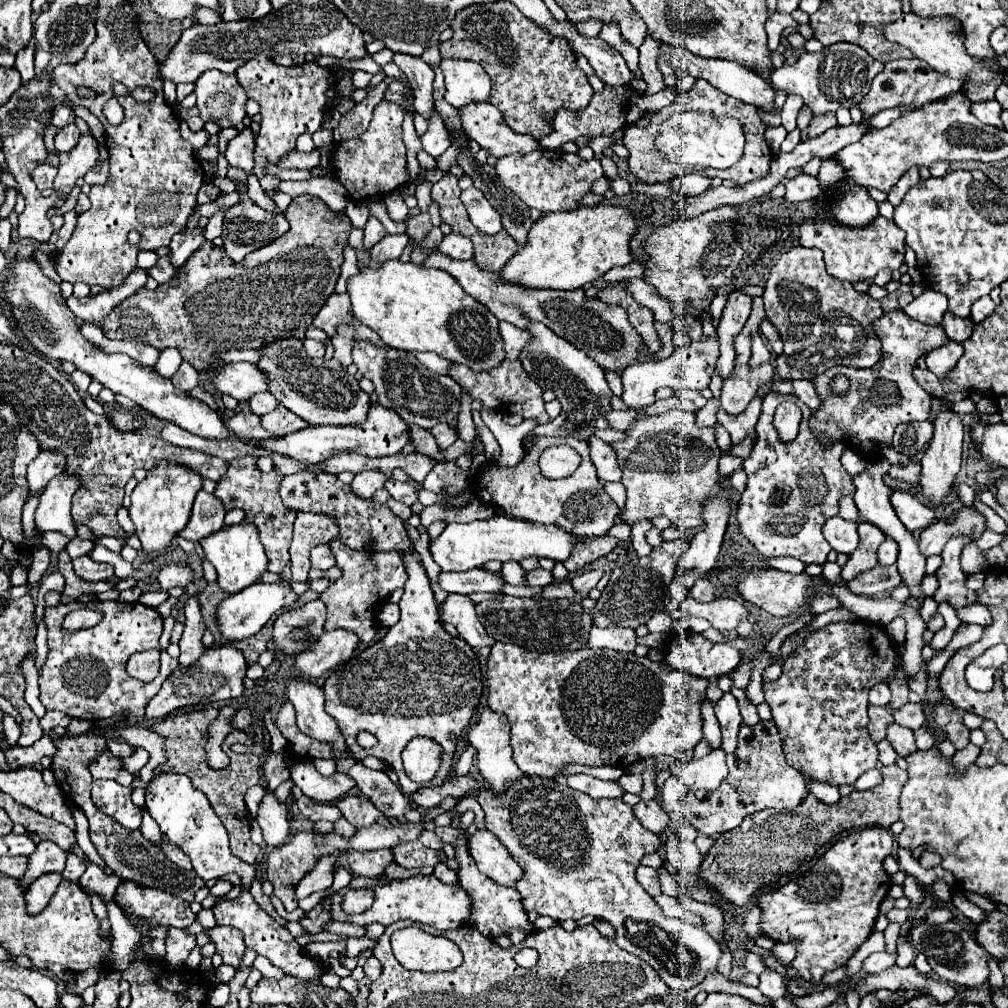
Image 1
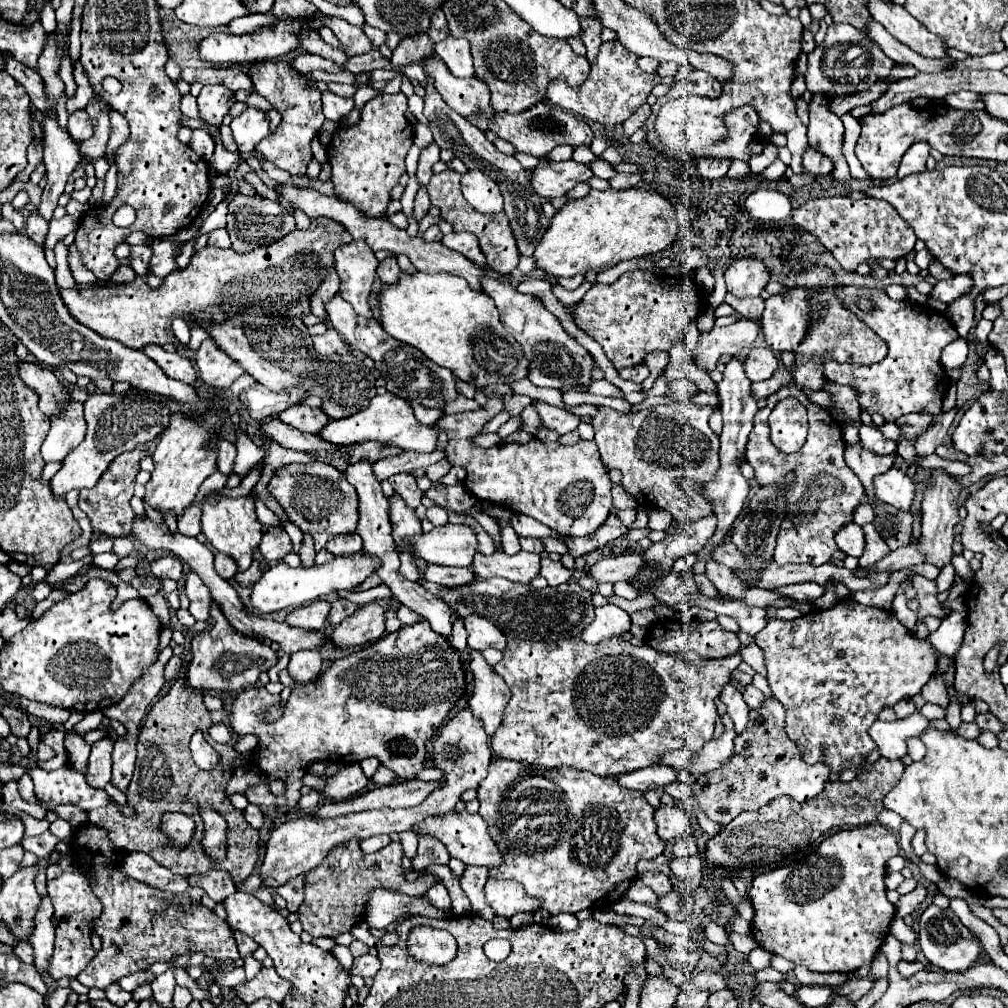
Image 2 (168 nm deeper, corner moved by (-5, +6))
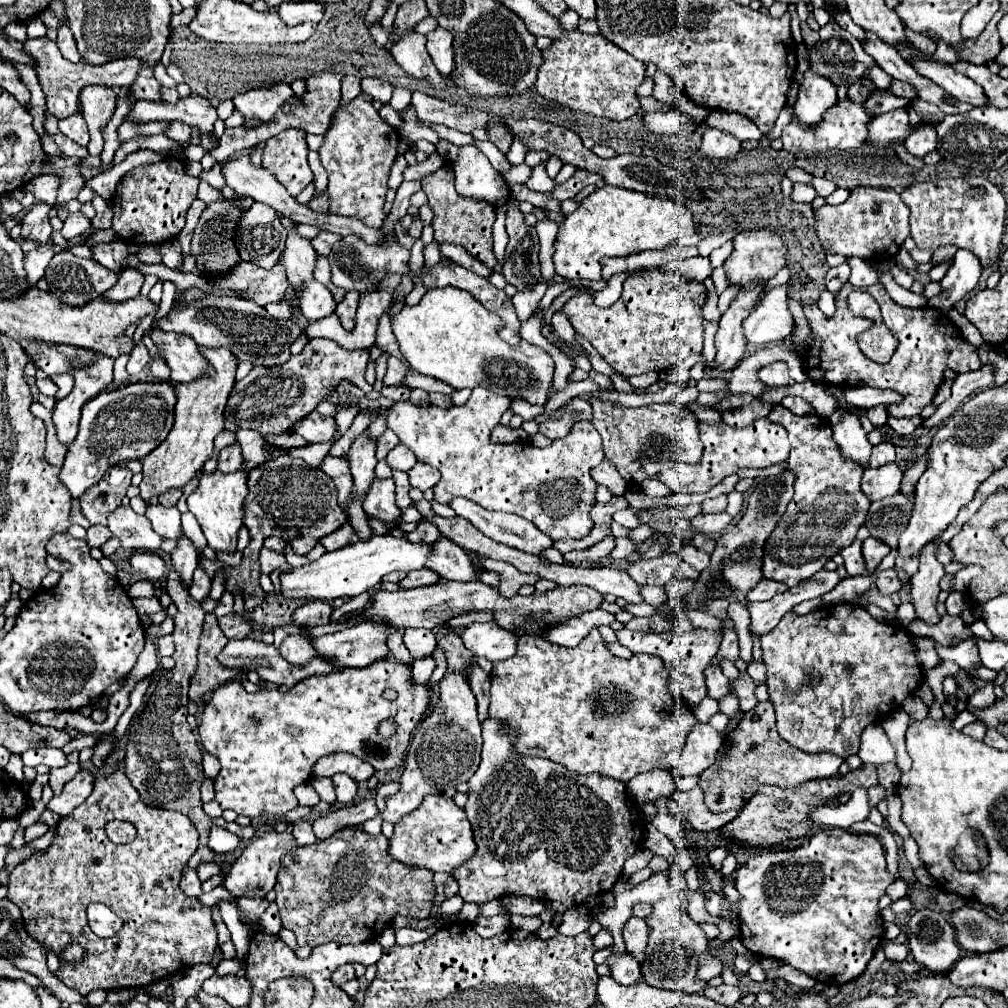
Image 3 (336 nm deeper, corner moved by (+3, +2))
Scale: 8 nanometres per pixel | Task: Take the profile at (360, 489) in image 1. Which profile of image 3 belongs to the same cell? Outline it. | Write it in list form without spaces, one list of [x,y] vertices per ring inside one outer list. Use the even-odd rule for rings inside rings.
[[[397,445],[397,447],[385,457],[385,461],[387,461],[387,465],[389,465],[391,469],[405,471],[405,473],[411,471],[411,467],[417,463],[413,451],[409,451],[405,445]]]

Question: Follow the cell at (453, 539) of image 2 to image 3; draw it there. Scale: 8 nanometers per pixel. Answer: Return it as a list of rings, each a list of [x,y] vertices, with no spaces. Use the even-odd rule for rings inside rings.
[[[373,535],[369,541],[357,541],[351,547],[343,547],[331,553],[321,555],[317,561],[291,569],[279,575],[279,597],[285,601],[333,601],[341,597],[357,597],[381,583],[381,577],[393,571],[413,571],[425,567],[425,561],[431,557],[433,543],[413,543],[405,537]]]

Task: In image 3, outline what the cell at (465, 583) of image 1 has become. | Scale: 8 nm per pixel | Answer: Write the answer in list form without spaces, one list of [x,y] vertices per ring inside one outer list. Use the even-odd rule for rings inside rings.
[[[423,567],[417,571],[409,571],[407,577],[399,583],[399,587],[411,589],[411,587],[425,587],[425,585],[435,585],[435,583],[441,583],[441,577],[435,571]]]

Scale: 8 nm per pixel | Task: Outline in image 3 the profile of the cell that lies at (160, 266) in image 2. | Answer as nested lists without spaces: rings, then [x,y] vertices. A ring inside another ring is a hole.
[[[127,267],[121,275],[119,275],[119,283],[109,289],[107,293],[103,293],[105,299],[111,299],[111,301],[127,301],[127,299],[133,299],[139,295],[141,291],[141,285],[143,285],[143,273],[135,267]]]

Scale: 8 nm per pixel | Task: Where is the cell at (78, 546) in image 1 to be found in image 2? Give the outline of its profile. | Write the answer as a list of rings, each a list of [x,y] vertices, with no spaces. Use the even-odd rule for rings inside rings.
[[[111,537],[95,539],[95,541],[91,541],[89,549],[93,551],[93,555],[97,555],[97,553],[105,553],[105,551],[111,551],[111,549],[113,549],[113,539],[111,539]]]

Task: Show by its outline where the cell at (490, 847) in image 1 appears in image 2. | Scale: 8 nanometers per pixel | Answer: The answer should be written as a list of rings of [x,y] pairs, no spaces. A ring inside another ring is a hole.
[[[447,811],[445,815],[437,815],[437,817],[431,817],[431,819],[425,819],[421,823],[417,823],[413,829],[411,829],[417,837],[433,837],[437,841],[441,841],[449,853],[449,857],[453,859],[459,859],[463,861],[465,865],[483,865],[483,867],[497,867],[499,861],[503,861],[499,849],[495,847],[493,839],[489,837],[489,831],[487,831],[487,823],[483,821],[483,817],[479,813],[471,815],[467,811]]]

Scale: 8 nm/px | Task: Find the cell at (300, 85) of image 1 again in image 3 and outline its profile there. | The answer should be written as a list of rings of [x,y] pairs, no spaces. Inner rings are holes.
[[[289,127],[287,131],[267,139],[267,147],[263,151],[263,167],[271,171],[271,175],[275,175],[279,183],[283,183],[295,197],[313,181],[307,153],[309,149],[305,131],[299,127]]]

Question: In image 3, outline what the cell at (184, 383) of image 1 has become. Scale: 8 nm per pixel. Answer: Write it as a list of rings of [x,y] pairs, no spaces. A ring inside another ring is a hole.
[[[155,357],[155,359],[151,359],[151,373],[153,373],[153,377],[157,377],[159,381],[169,381],[171,369],[167,367],[167,363],[163,363],[161,357]]]

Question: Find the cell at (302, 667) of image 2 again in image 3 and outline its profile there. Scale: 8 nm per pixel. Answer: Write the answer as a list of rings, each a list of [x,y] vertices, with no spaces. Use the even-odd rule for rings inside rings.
[[[287,637],[281,643],[279,651],[281,651],[283,659],[287,659],[291,665],[297,665],[297,667],[303,667],[317,655],[307,637]]]

